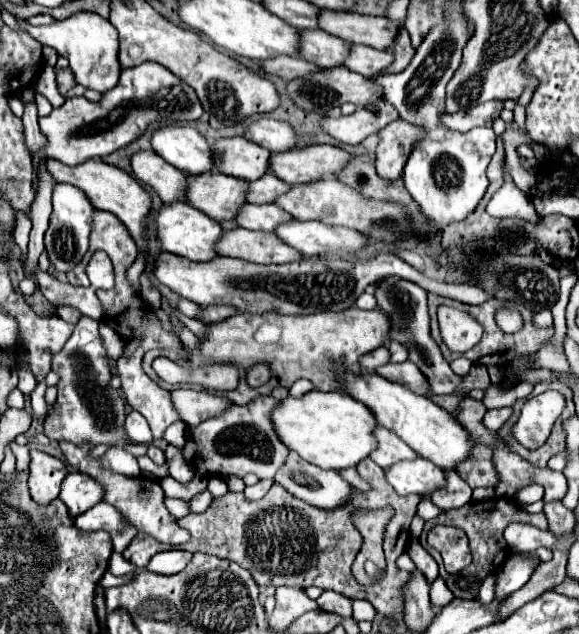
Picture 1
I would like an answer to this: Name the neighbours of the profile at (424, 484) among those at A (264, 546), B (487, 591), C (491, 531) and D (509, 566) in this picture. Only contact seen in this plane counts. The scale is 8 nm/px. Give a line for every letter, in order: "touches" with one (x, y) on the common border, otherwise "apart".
A: touches (395, 488)
B: apart
C: apart
D: apart

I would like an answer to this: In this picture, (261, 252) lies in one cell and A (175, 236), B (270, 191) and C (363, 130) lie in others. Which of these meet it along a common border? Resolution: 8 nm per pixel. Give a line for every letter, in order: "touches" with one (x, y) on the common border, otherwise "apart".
A: touches (215, 242)
B: apart
C: apart

